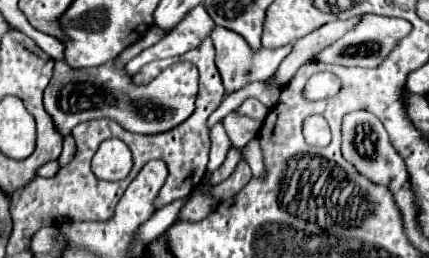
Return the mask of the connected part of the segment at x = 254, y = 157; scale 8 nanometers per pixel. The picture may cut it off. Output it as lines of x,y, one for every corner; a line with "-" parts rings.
258,142
248,144
244,158
246,158
248,166
252,168
252,176
256,176
256,178
264,176
264,172
266,172
266,168
264,168
264,156
262,156
262,150
260,150

